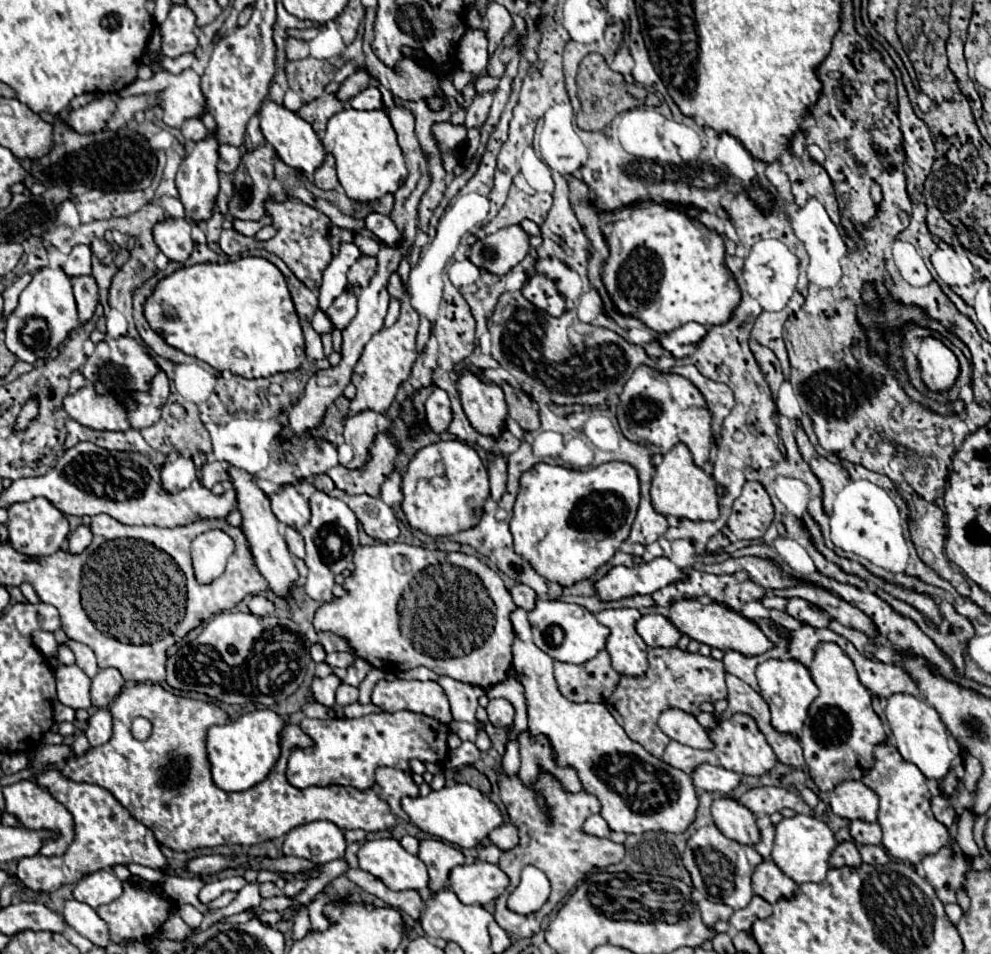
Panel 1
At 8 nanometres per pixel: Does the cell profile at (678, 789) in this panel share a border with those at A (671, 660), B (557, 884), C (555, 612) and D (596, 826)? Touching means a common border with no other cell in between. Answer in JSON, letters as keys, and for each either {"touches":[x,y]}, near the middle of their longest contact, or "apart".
{"A":{"touches":[628,735]},"B":{"touches":[593,796]},"C":{"touches":[534,642]},"D":{"touches":[606,821]}}

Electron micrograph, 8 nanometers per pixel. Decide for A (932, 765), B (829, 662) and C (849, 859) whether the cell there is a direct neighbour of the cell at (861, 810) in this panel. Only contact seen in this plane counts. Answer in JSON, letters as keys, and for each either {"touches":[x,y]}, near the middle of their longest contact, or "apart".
{"A":"apart","B":{"touches":[843,781]},"C":"apart"}

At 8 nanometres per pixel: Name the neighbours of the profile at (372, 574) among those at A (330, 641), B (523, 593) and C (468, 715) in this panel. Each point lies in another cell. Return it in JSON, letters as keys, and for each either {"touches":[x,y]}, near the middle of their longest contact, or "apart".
{"A":{"touches":[338,635]},"B":{"touches":[513,599]},"C":{"touches":[462,681]}}

